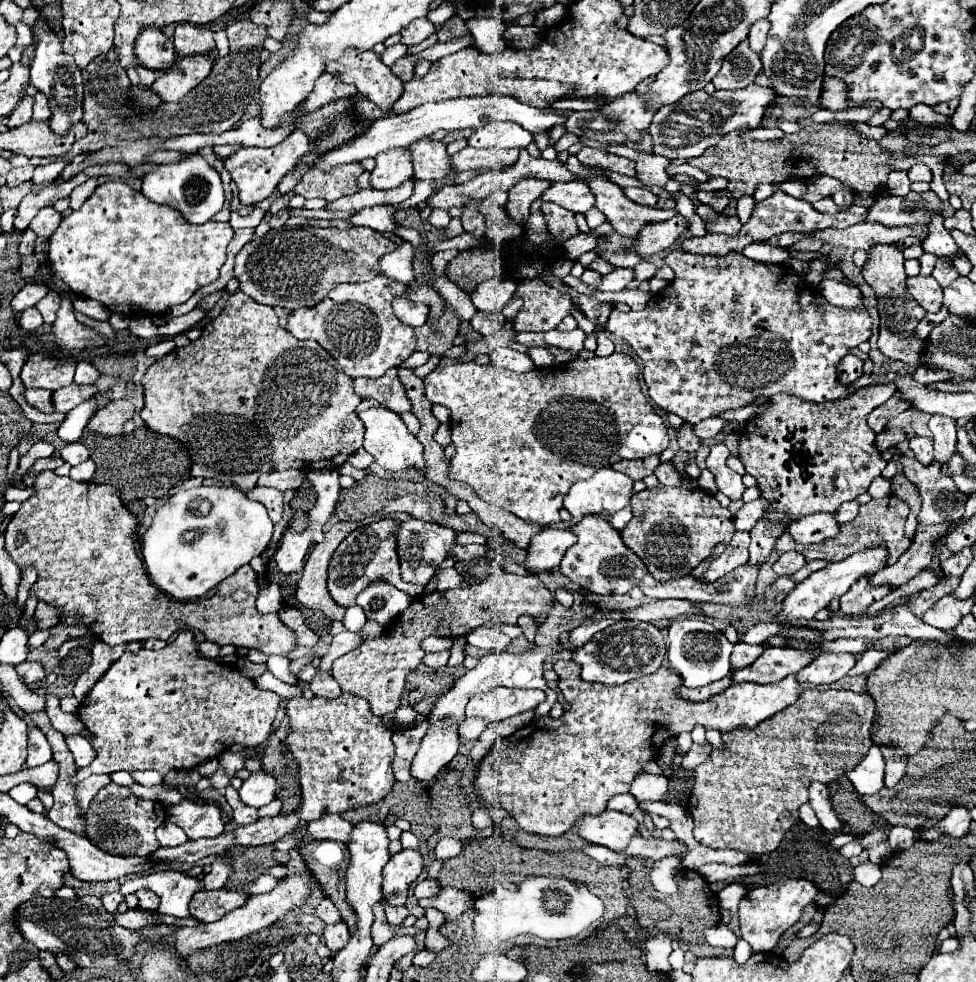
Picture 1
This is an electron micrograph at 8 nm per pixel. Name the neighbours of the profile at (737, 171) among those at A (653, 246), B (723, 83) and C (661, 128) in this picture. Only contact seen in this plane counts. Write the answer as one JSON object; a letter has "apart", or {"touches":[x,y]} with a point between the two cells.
{"A":"apart","B":"apart","C":{"touches":[714,145]}}

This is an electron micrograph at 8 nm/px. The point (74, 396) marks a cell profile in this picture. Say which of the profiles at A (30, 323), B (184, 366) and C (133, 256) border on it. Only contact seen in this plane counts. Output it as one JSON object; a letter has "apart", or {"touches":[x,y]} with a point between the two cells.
{"A":"apart","B":"apart","C":"apart"}

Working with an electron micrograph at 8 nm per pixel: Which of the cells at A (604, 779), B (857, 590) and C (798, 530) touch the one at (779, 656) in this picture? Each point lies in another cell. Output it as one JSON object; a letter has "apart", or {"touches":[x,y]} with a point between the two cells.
{"A":{"touches":[763,683]},"B":"apart","C":"apart"}

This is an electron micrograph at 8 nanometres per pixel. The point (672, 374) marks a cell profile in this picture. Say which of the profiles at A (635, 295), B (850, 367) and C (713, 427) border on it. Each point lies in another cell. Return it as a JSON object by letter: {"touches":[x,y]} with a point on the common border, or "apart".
{"A":{"touches":[643,308]},"B":{"touches":[836,371]},"C":{"touches":[704,419]}}

